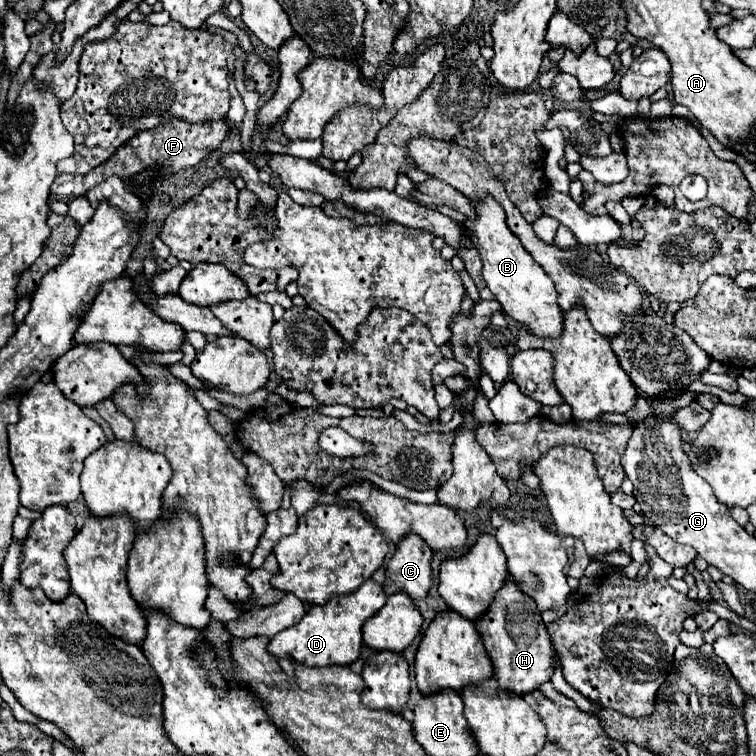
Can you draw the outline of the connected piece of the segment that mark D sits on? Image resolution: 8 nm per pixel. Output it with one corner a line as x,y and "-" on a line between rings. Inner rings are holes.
365,580
355,592
351,592
351,596
345,598
331,598
327,600
327,604
319,606
311,606
305,616
291,628
281,630
279,634
275,634
269,642
269,650
273,656
277,656
281,660
281,668
291,676
293,672
293,660
305,666
331,666
331,664
351,664
353,660
357,660
359,650
363,646
363,638
361,638
361,626
363,622
373,616
377,610
383,608
387,596
381,588
381,584
377,584
375,580
-
343,600
351,600
349,606
343,606

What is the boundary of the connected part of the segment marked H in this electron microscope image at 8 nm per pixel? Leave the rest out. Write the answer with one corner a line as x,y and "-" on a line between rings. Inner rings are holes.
507,580
507,584
495,596
485,616
475,620
475,628
493,662
495,680
503,690
523,696
551,680
555,672
555,650
545,630
545,622
541,620
537,606
531,604
531,600
527,600
527,596
523,596
523,592
511,584
511,580

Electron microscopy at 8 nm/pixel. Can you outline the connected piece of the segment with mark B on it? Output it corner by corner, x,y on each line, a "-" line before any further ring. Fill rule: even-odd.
485,196
475,200
475,220
465,220
465,228
469,234
479,240
473,242
483,260
483,278
487,288
495,294
505,314
517,320
521,326
527,326
537,336
559,336
561,332
561,308
557,304
557,292
553,280
543,272
535,260
531,260
529,252
521,246
519,238
507,228
507,220
503,216
503,208
493,200
493,196

